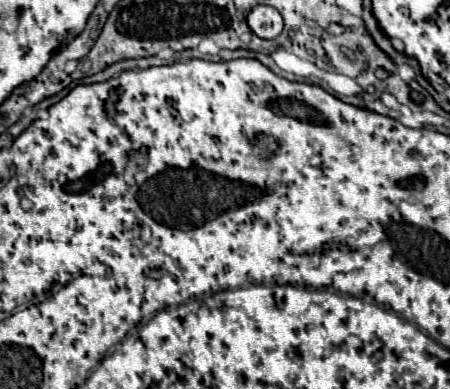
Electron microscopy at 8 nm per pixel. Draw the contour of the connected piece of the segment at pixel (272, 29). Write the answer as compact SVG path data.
M256 5L248 15L250 29L262 39L274 39L282 31L282 15L270 5Z

